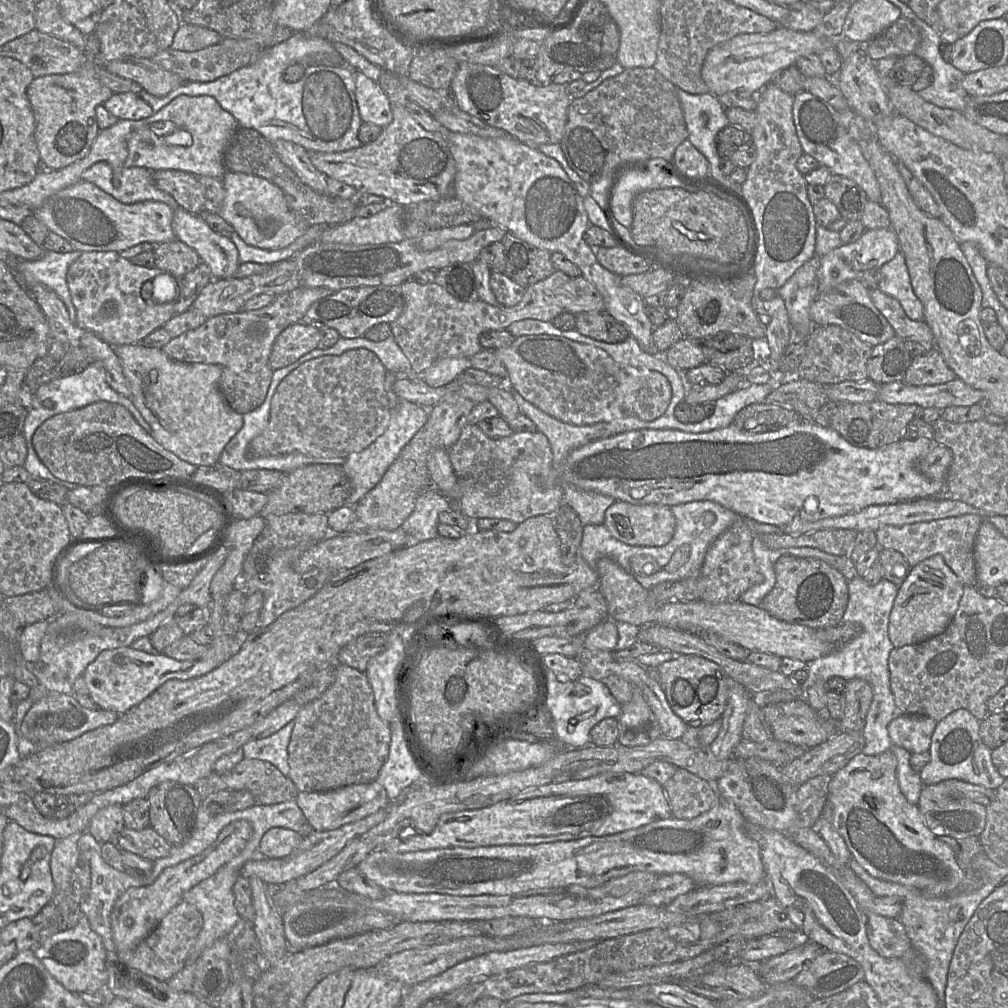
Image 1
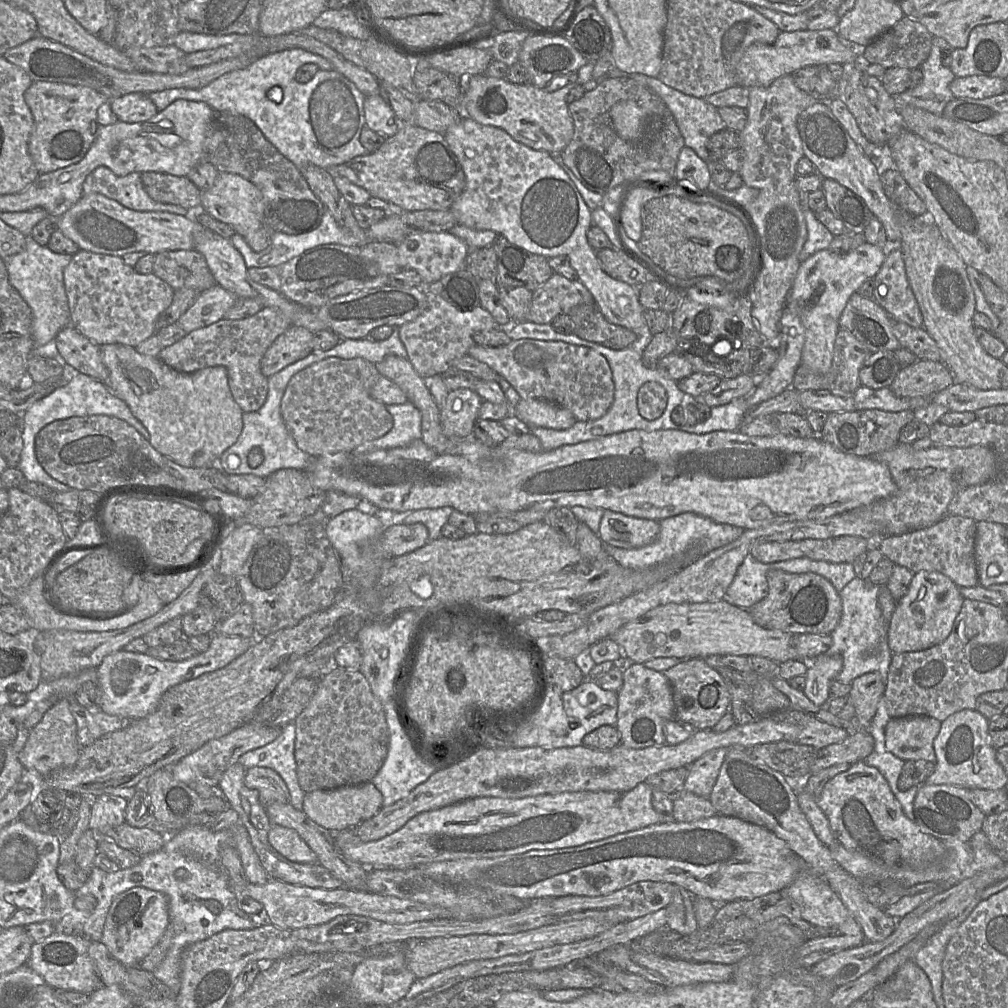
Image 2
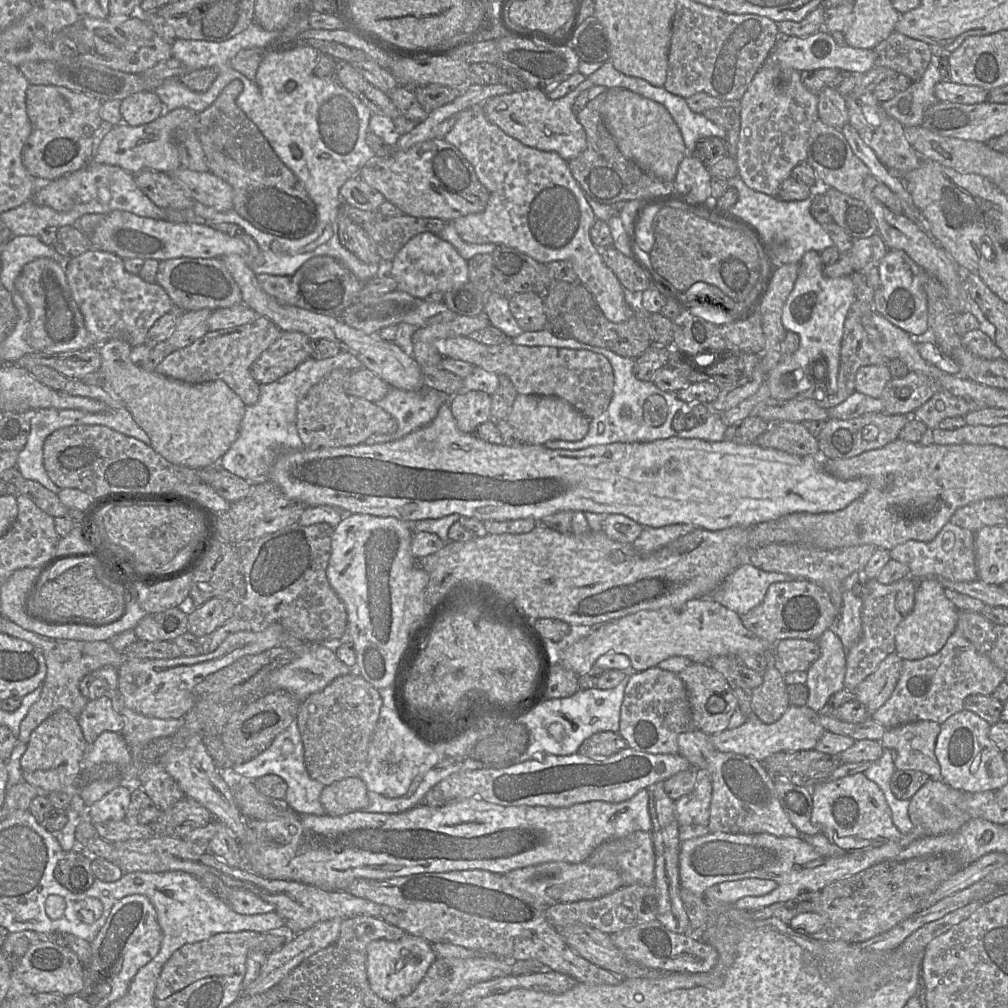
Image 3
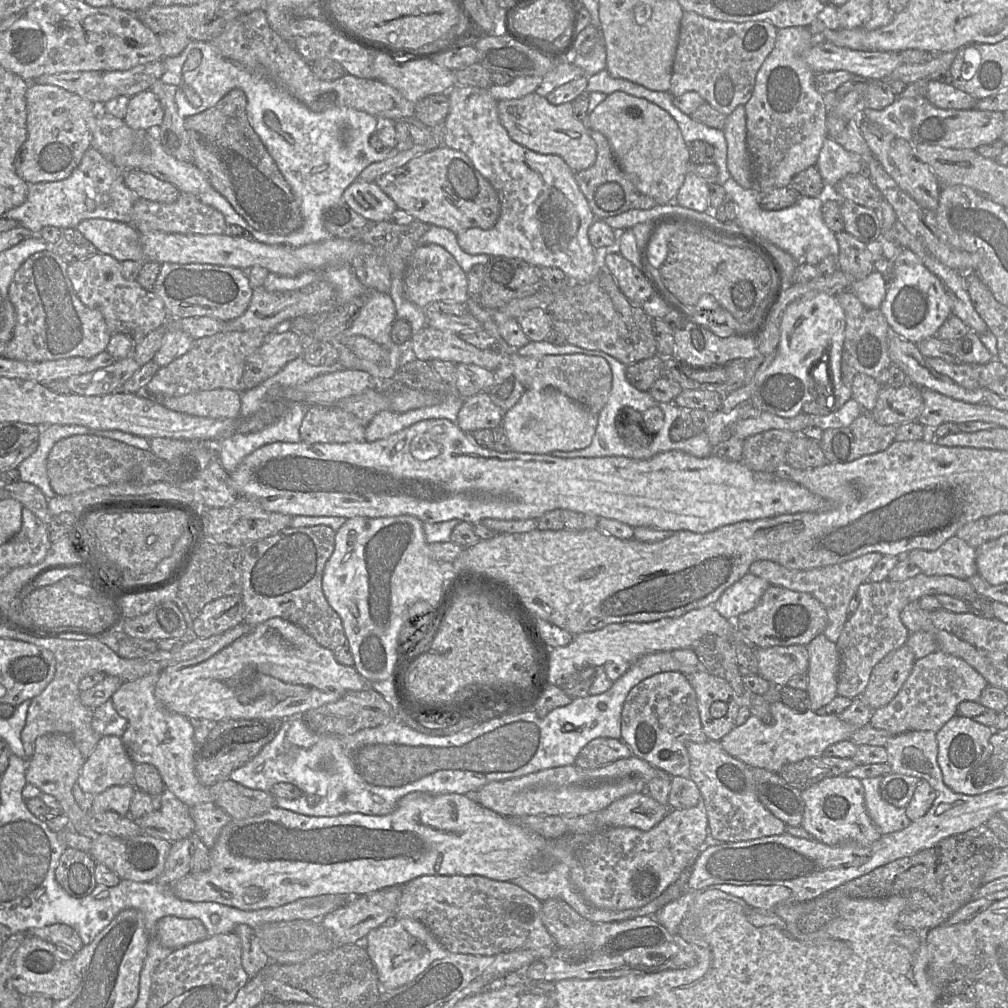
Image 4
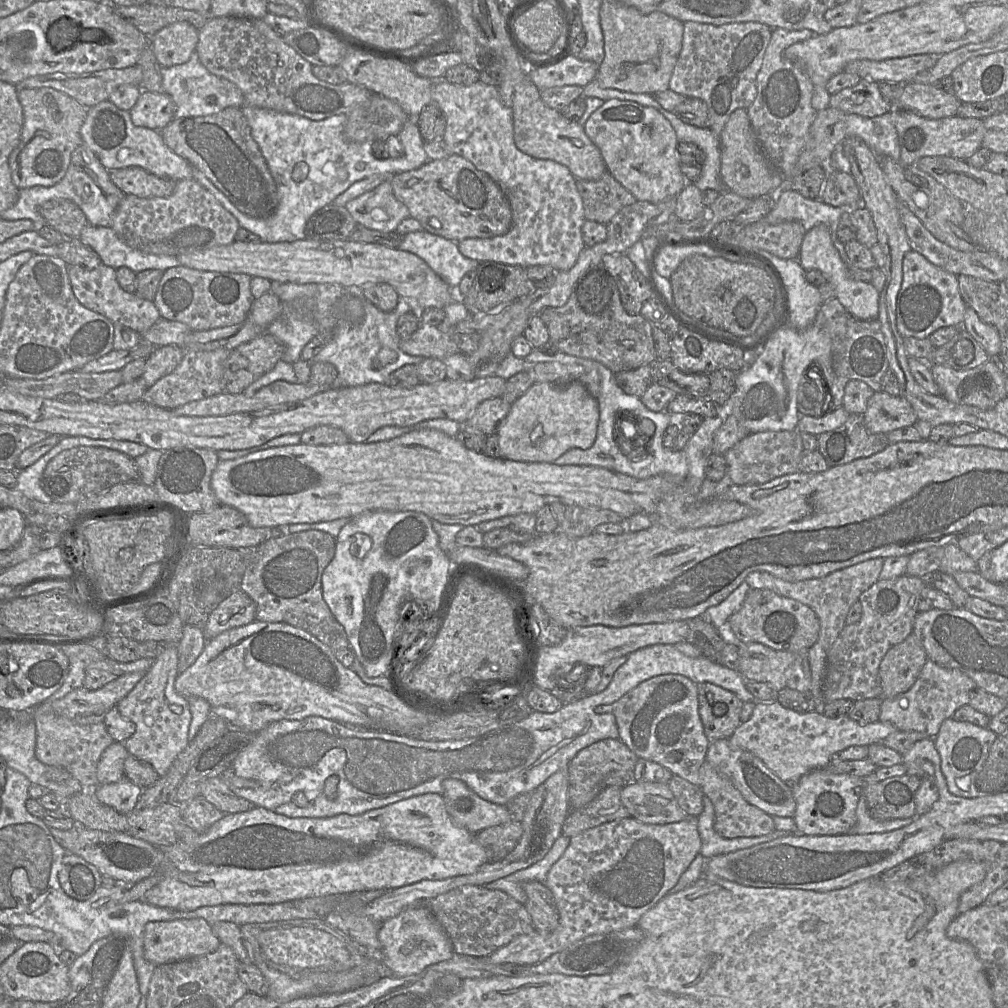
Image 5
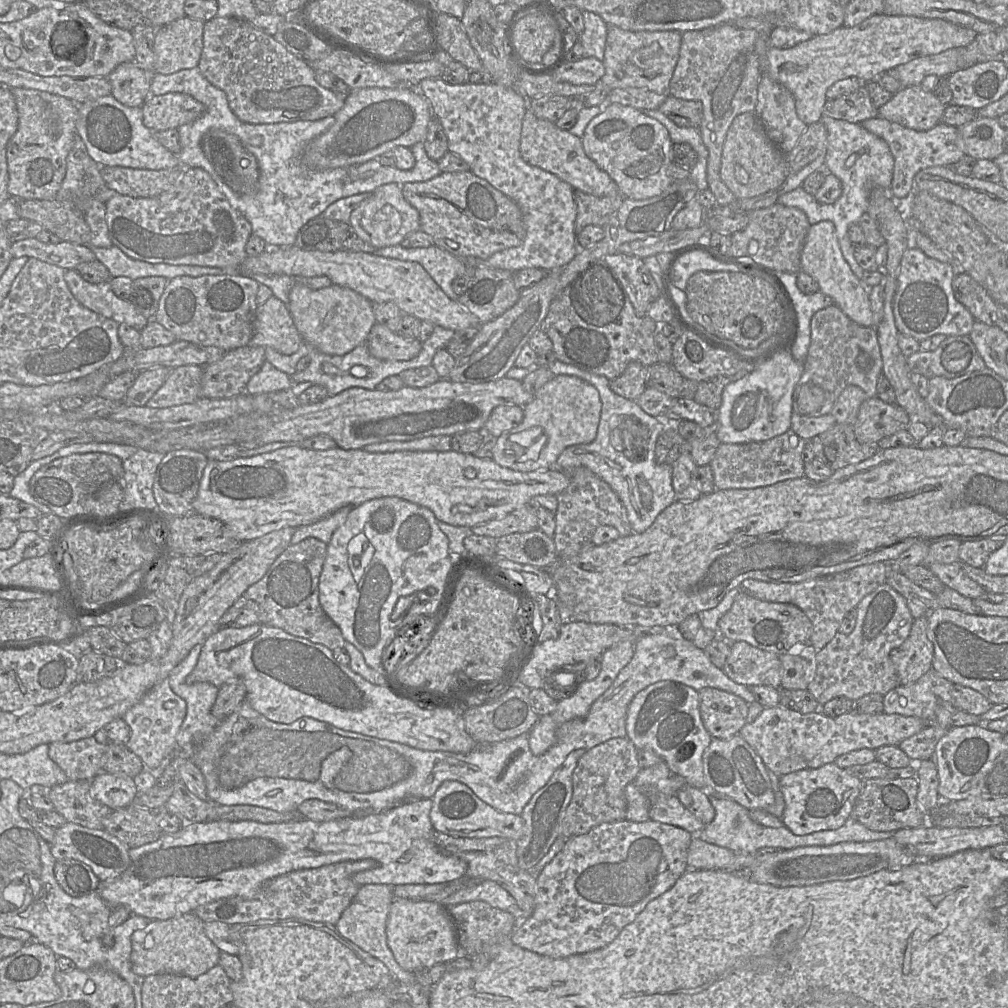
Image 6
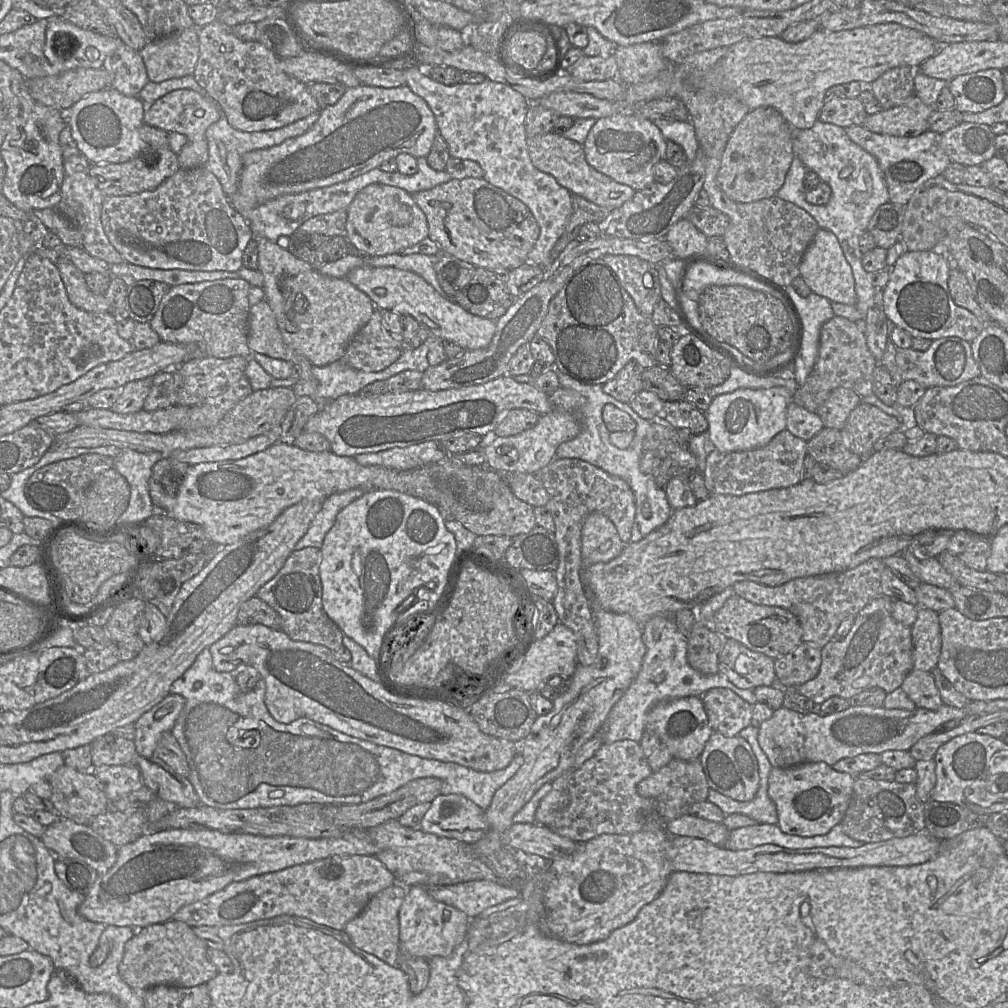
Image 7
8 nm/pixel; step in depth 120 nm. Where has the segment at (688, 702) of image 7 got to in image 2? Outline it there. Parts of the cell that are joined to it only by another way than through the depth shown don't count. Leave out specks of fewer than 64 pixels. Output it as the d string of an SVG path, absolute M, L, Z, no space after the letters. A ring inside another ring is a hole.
M632 663L624 668L623 685L618 694L618 712L616 728L619 731L620 744L643 749L666 744L664 725L674 718L675 705L671 684L663 672Z

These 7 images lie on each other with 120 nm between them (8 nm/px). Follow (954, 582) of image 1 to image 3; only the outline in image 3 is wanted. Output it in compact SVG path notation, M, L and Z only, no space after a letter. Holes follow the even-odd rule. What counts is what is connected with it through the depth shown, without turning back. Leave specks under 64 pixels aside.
M927 577L917 580L913 610L903 617L896 629L895 652L903 660L919 660L938 653L956 629L959 613L957 607L946 597L945 588L937 578Z

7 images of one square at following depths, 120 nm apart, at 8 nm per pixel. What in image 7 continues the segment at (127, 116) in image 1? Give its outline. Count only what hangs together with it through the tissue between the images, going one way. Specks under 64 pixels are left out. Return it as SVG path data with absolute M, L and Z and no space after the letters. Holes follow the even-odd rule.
M191 89L172 91L159 98L145 112L144 123L167 132L177 132L187 138L186 144L177 154L180 169L202 167L208 160L207 128L222 117L222 110L217 103Z

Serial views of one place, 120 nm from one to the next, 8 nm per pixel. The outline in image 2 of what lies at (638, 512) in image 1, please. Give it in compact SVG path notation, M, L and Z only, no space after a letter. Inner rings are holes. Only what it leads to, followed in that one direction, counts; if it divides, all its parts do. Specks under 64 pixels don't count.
M605 510L598 535L604 544L629 549L652 543L659 532L659 521Z

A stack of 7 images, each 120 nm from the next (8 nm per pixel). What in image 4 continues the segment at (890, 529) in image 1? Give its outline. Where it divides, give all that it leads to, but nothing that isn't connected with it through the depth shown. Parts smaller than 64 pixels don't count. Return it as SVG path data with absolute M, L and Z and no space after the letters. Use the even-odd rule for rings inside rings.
M954 535L936 551L914 549L905 556L927 576L949 575L967 580L977 573L975 553L975 548Z

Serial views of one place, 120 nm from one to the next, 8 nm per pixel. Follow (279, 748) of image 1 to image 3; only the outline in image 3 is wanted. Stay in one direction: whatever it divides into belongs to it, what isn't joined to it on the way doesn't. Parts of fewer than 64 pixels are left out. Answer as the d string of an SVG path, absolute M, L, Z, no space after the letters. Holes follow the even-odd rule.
M296 718L287 729L278 734L272 743L259 755L253 759L232 767L233 771L241 777L255 780L267 774L280 776L287 784L285 801L289 807L297 813L314 814L317 816L325 815L325 809L320 802L320 795L325 785L312 779L306 769L304 760L303 741L298 729ZM288 739L294 745L294 750L288 756L282 754L281 748L284 741Z

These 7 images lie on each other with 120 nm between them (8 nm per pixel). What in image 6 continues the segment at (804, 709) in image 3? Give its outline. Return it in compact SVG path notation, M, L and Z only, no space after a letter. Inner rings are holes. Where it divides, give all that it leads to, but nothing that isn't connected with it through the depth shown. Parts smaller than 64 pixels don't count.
M780 705L766 707L751 723L746 723L739 735L761 757L765 767L778 776L804 769L817 769L846 753L859 749L876 750L881 746L899 746L905 739L926 727L913 716L899 714L857 714L848 712L829 717L812 712L802 714Z

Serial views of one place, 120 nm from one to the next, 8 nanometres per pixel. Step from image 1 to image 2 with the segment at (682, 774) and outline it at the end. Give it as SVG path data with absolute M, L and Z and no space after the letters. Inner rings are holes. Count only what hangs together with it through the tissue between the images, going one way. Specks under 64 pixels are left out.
M681 789L673 797L673 817L677 822L694 822L717 814L709 798Z

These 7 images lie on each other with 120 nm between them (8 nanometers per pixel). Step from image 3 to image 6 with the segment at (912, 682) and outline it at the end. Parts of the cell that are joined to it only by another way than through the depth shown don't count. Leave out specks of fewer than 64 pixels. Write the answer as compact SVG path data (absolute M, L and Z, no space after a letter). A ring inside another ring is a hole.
M933 668L911 685L898 686L884 695L883 711L920 718L926 726L935 726L939 702L951 703L954 683L943 678Z

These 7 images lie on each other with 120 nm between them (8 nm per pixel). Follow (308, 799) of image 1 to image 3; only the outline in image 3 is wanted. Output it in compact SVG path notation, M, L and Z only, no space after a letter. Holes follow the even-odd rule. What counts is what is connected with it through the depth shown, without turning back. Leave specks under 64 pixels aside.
M359 777L335 781L324 787L320 802L329 816L342 816L360 811L368 805L367 786Z

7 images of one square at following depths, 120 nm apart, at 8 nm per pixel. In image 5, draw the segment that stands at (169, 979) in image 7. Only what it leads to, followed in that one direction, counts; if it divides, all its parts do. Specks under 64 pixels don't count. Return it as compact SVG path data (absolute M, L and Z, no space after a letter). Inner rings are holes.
M202 918L148 922L144 928L144 957L156 966L209 954L219 945L211 926Z

